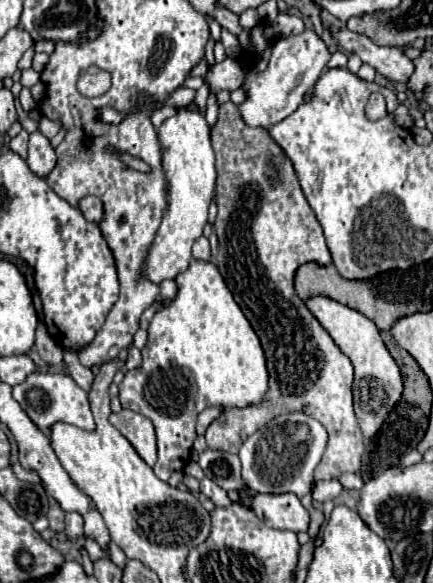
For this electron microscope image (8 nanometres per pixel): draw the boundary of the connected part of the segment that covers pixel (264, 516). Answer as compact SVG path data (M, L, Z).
M253 494L251 510L271 528L307 532L309 512L295 494Z

